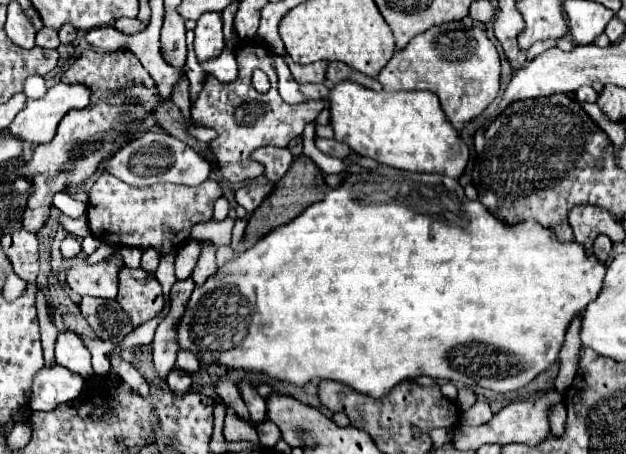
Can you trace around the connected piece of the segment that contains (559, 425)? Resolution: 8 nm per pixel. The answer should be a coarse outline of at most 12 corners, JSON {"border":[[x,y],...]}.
{"border":[[558,403],[550,413],[550,429],[560,437],[566,427],[566,407]]}

